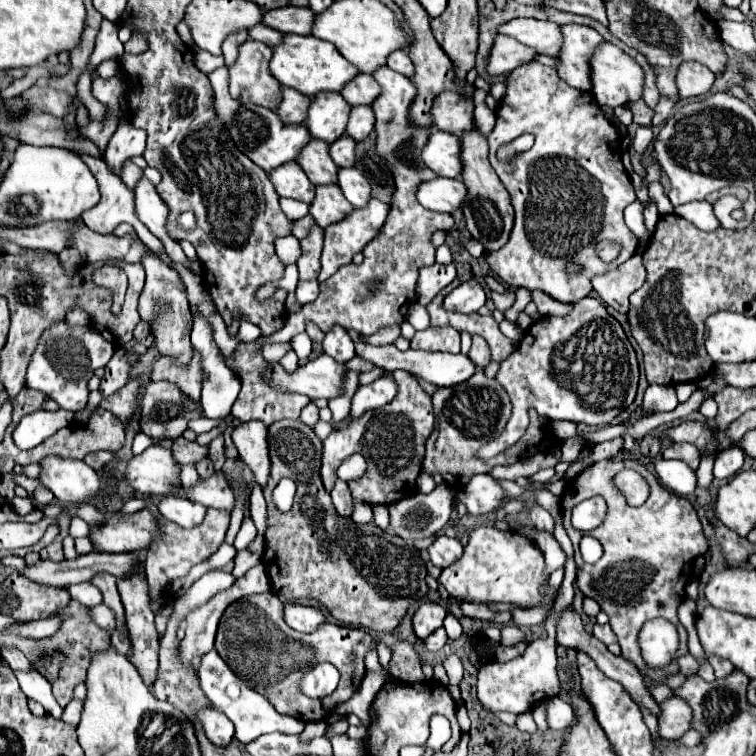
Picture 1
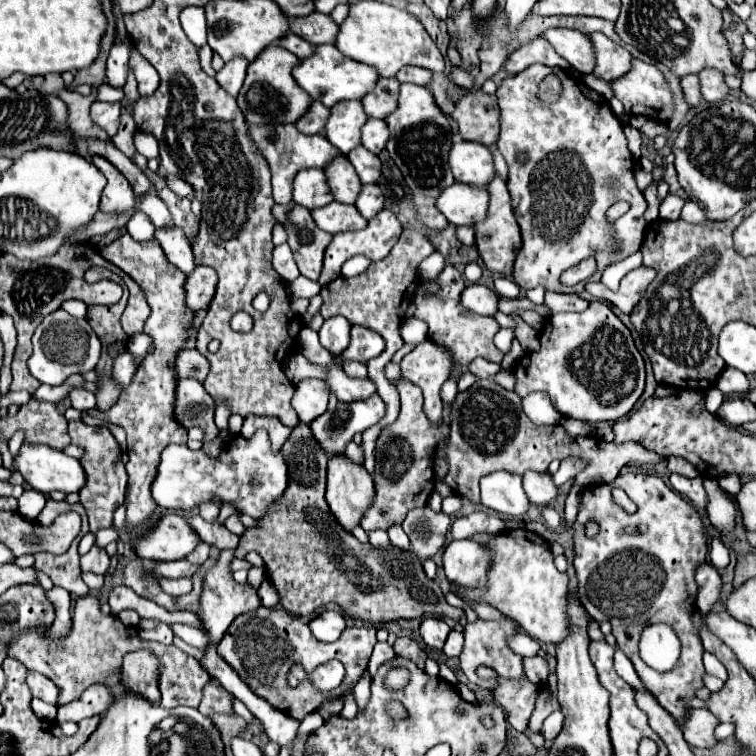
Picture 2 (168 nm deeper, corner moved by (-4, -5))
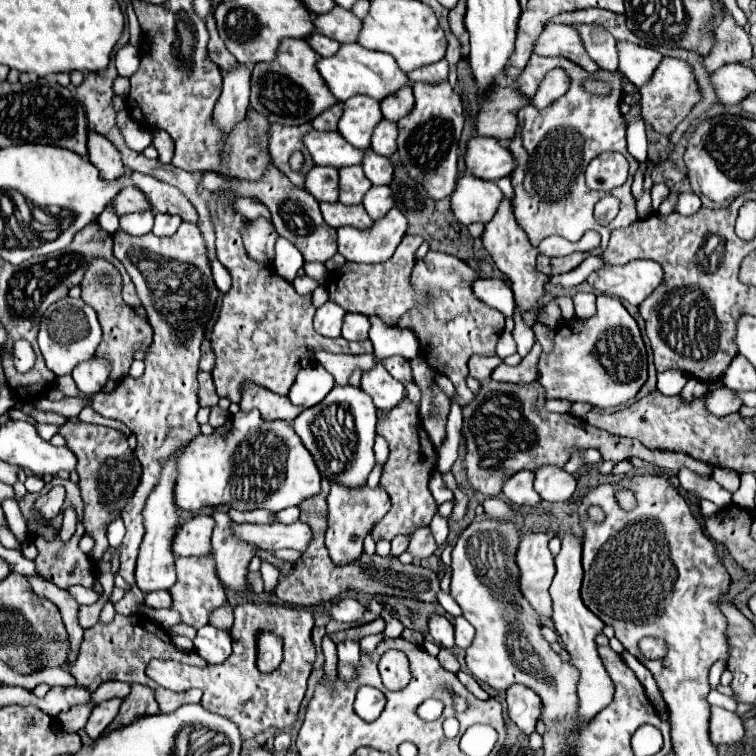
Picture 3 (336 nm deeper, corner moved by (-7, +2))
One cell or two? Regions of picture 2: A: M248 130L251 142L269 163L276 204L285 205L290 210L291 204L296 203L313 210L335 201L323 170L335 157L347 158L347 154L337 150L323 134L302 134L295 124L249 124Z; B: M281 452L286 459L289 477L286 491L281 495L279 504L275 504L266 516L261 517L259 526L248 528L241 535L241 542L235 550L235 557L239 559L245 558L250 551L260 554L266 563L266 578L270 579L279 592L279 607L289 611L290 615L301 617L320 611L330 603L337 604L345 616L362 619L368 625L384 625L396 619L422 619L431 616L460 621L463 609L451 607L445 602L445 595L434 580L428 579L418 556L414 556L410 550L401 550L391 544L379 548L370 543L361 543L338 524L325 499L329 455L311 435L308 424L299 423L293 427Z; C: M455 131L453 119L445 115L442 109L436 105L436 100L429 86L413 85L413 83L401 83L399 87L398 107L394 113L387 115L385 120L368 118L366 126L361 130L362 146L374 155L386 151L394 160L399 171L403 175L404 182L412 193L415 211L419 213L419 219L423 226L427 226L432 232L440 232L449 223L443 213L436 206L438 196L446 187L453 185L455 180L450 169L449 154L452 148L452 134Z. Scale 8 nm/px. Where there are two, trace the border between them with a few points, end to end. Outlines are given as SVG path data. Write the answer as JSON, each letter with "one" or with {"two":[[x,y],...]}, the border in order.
{"A":{"two":[[323,169],[304,168],[295,176],[292,180],[292,202]]},"B":"one","C":{"two":[[385,120],[389,131],[385,150]]}}

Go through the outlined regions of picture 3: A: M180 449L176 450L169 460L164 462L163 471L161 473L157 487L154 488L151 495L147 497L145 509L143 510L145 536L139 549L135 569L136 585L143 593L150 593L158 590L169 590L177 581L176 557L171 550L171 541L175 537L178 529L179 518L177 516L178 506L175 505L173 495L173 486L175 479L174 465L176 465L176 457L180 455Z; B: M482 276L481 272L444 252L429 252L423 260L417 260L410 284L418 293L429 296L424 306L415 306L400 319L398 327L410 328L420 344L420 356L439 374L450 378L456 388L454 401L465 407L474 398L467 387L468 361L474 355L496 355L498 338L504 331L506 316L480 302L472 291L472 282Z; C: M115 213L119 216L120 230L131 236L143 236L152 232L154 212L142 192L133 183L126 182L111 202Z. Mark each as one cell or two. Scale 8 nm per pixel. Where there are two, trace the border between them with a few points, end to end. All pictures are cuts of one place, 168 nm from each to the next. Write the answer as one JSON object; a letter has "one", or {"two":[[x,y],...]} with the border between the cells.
{"A":"one","B":"one","C":{"two":[[149,209],[139,210],[119,217]]}}

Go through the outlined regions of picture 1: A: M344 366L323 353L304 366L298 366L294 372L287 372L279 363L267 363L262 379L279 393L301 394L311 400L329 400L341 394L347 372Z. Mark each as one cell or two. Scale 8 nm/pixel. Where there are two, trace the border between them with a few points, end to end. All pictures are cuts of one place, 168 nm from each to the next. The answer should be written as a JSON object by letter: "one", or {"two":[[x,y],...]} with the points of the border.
{"A":"one"}

